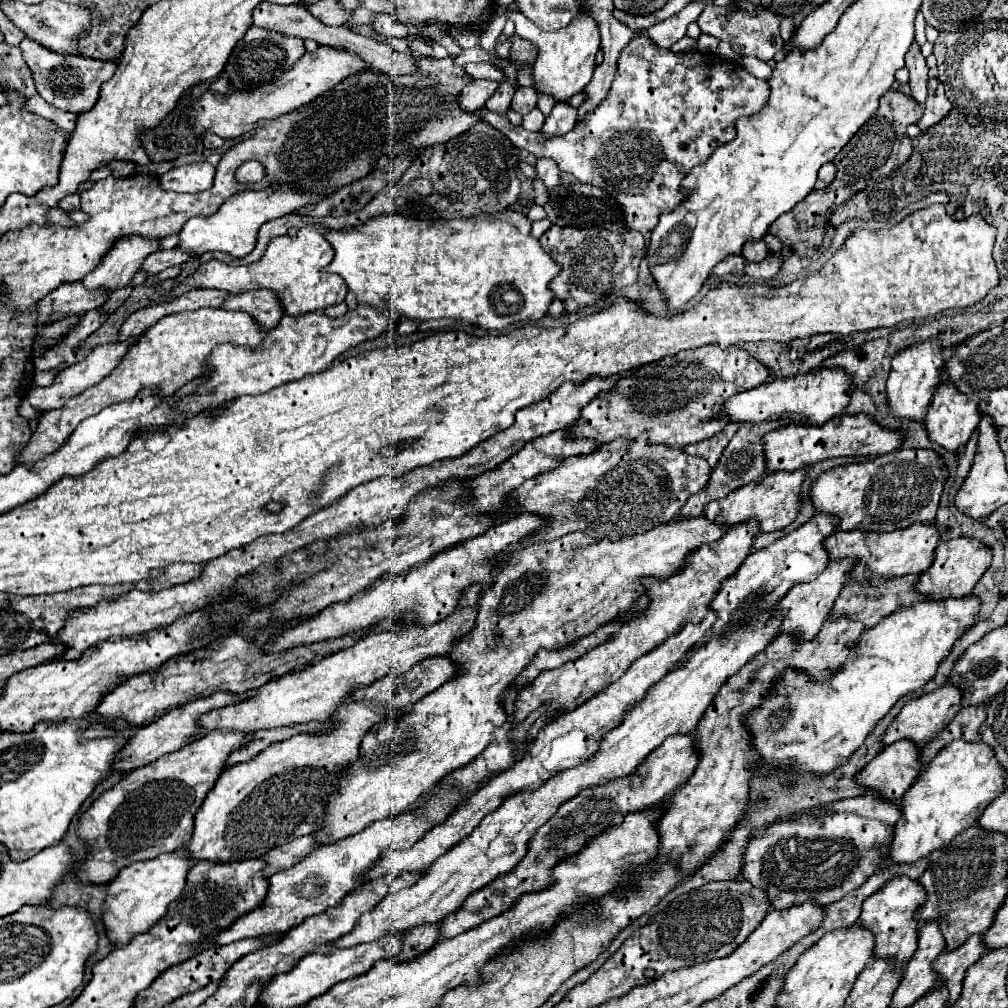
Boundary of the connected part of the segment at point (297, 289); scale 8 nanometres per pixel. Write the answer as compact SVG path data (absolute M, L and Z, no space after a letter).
M306 225L298 229L298 237L274 237L266 253L260 261L250 265L226 265L222 261L208 261L202 265L194 277L186 279L182 285L178 285L172 295L180 295L192 287L206 287L206 289L222 289L228 293L244 293L254 289L272 289L278 293L280 303L286 311L286 315L306 315L306 313L320 313L332 305L344 303L344 297L348 293L348 287L344 285L344 279L332 273L322 273L322 267L326 267L332 257L334 249L324 237L324 227L320 225Z

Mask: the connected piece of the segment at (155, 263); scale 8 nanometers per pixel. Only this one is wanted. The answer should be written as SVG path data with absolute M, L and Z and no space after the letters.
M170 249L170 251L156 251L156 253L150 253L144 263L142 263L142 271L150 273L150 275L156 275L172 265L182 265L184 263L184 253L176 253L176 249Z

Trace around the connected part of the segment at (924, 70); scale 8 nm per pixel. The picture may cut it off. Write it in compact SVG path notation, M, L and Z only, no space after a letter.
M914 43L912 49L908 51L908 57L906 57L906 67L910 71L910 95L916 103L924 105L926 101L926 83L928 83L928 65L926 65L926 59L922 57L920 53L920 45Z

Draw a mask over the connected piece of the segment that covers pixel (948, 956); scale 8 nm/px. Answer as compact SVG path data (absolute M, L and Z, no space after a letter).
M982 935L970 937L964 945L960 945L960 949L954 949L952 953L940 953L934 961L934 971L938 975L938 981L944 983L950 989L950 997L946 1007L950 1007L962 991L962 979L966 969L976 963L982 955L986 953L984 945L982 945Z

